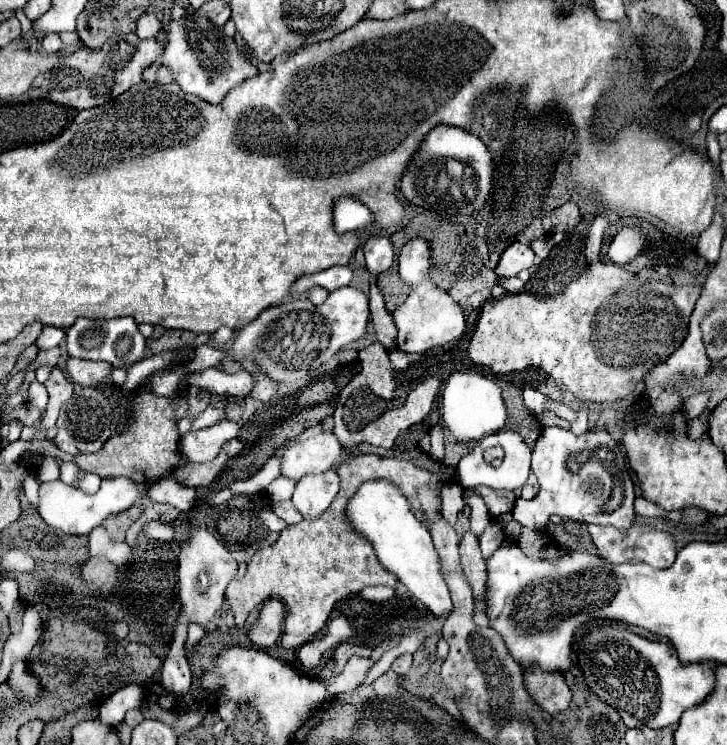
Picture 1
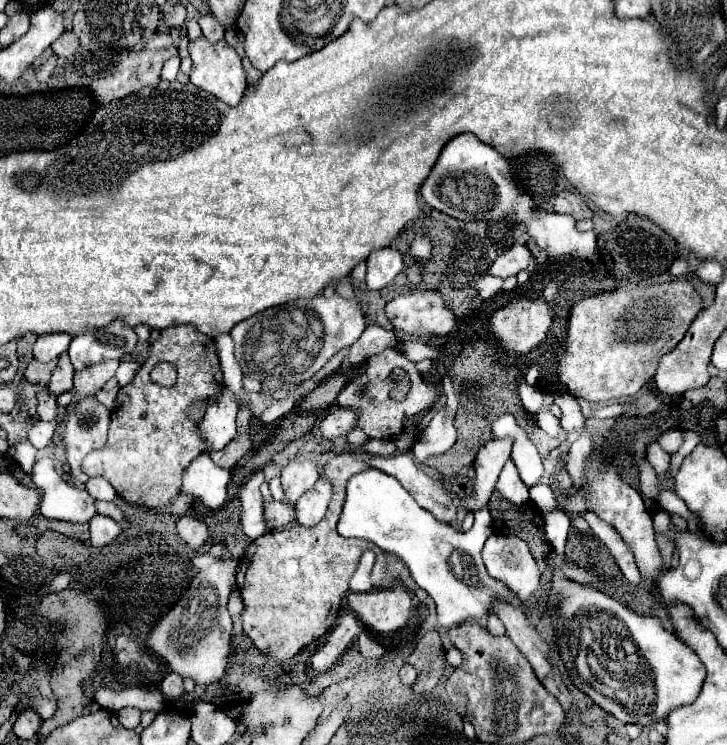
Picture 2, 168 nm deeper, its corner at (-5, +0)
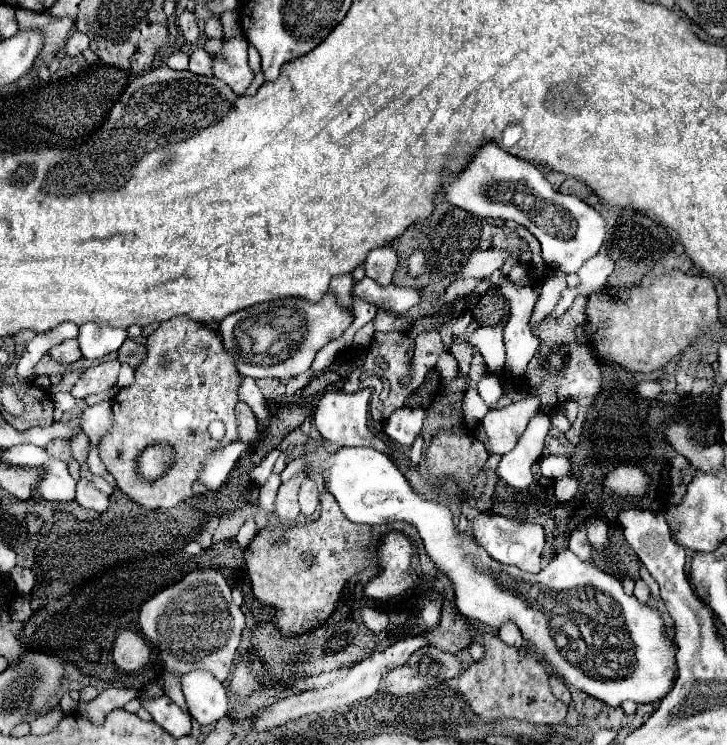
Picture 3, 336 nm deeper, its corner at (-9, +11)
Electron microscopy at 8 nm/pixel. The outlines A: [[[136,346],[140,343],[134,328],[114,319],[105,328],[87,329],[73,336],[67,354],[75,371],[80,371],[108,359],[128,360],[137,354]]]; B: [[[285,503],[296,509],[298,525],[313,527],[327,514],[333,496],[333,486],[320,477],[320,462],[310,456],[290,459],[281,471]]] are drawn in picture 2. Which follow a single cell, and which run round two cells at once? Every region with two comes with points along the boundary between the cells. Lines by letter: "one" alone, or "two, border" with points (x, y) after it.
A: one
B: two, border (320, 477), (295, 502), (295, 506)

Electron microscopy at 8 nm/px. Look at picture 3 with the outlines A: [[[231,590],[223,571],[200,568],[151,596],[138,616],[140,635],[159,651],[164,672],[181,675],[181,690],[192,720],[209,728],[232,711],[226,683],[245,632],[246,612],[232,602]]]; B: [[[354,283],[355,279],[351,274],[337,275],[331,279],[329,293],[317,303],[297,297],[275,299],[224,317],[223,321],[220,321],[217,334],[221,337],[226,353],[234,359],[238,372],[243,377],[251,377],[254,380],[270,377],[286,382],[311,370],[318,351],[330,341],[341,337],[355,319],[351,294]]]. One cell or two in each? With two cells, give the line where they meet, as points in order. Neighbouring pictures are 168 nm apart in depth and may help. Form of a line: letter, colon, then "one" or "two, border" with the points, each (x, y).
A: two, border (181, 675), (190, 670), (203, 668), (225, 684)
B: two, border (329, 292), (332, 293), (343, 307), (351, 310)

